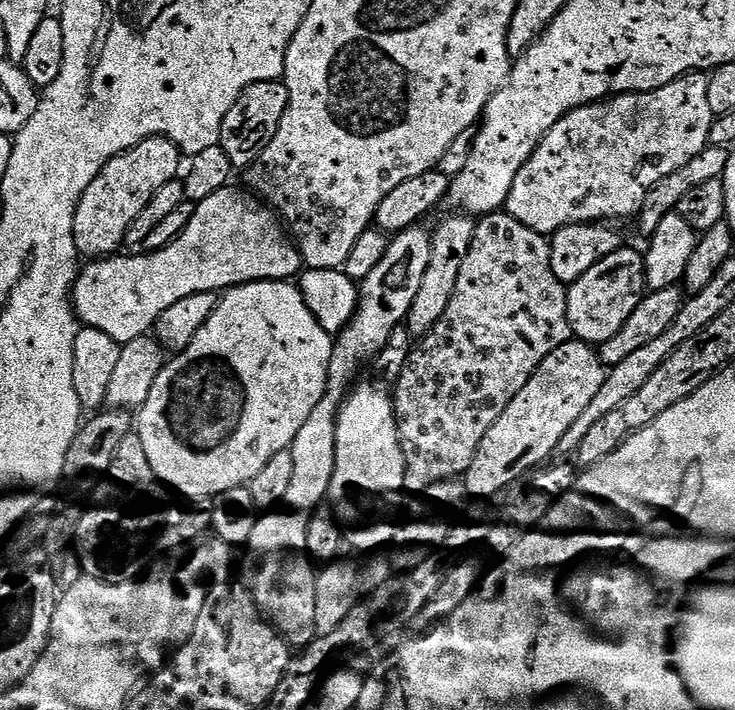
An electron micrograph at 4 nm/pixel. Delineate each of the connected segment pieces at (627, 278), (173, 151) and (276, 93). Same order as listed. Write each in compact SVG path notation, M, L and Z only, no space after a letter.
M622 246L614 254L606 254L602 262L590 266L582 278L567 285L568 317L572 323L575 339L586 340L593 346L614 338L626 318L634 314L638 302L646 295L646 277L644 275L644 252L641 249Z
M152 136L128 152L124 152L121 156L115 156L101 170L98 178L94 178L94 182L90 182L90 186L86 186L86 190L76 207L74 242L77 253L81 257L88 256L84 258L107 258L119 253L121 251L120 243L123 245L127 241L130 222L134 222L134 218L138 218L138 214L142 214L146 202L150 202L150 198L154 198L154 194L158 194L158 190L162 190L162 186L166 186L166 182L175 180L181 175L182 164L180 168L180 160L182 161L180 149L176 147L173 140L168 140L164 136Z
M259 80L242 90L240 97L230 106L230 114L222 122L219 146L226 150L237 169L247 169L270 146L274 134L278 134L278 126L282 122L282 114L286 114L288 91L280 80Z

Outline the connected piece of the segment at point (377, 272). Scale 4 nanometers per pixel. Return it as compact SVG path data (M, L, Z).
M413 226L405 232L397 232L389 239L386 254L382 254L382 262L370 270L370 274L359 285L360 299L356 306L356 313L347 324L339 329L332 345L332 361L326 394L318 406L314 406L314 414L306 418L302 430L294 438L291 451L294 456L294 479L290 490L286 490L283 503L296 512L280 512L272 510L261 515L258 526L254 526L254 534L250 534L247 547L252 548L256 555L256 581L250 584L250 591L256 597L256 605L267 619L275 624L280 635L285 637L292 646L303 646L312 643L318 635L318 617L320 615L320 601L318 599L318 572L314 561L308 554L308 516L313 510L325 503L324 495L332 492L332 479L336 469L336 424L340 417L340 409L348 399L354 385L361 379L360 371L364 364L368 364L384 347L389 347L394 330L401 327L408 319L408 311L418 298L418 286L422 286L422 274L426 274L426 266L430 264L430 246L432 238L429 229L424 226Z

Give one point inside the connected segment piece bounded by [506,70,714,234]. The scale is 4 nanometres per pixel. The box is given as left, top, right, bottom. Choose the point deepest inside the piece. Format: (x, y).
(597, 163)

